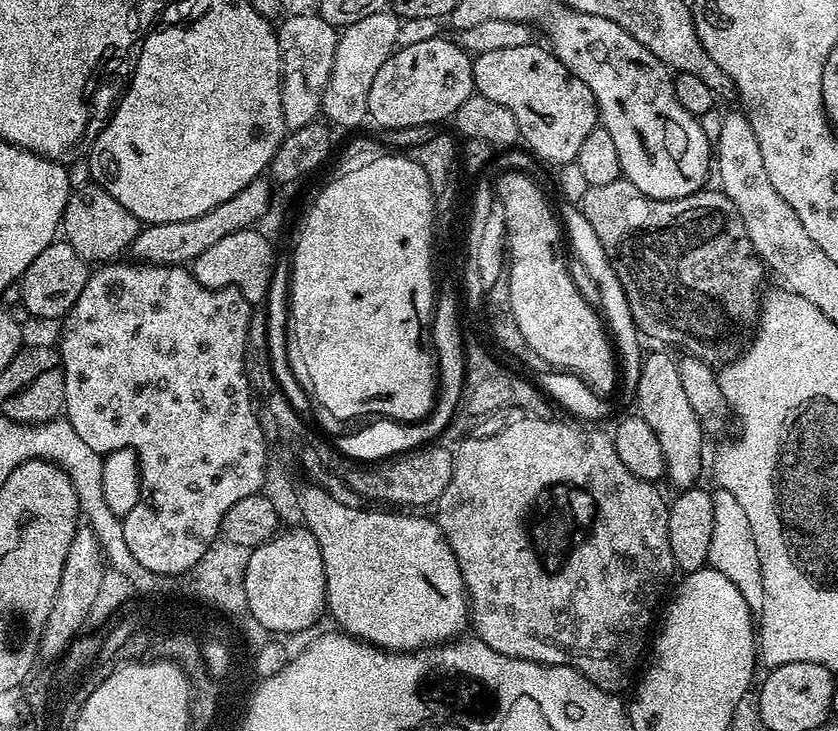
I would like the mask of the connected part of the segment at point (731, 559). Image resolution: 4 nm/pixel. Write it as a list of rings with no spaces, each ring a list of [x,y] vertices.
[[[725,488],[715,489],[712,492],[714,502],[714,530],[710,536],[710,552],[708,564],[722,573],[734,586],[738,586],[747,606],[754,614],[762,608],[762,574],[758,563],[758,550],[751,533],[750,522],[747,521],[746,510],[739,505],[734,494]]]

